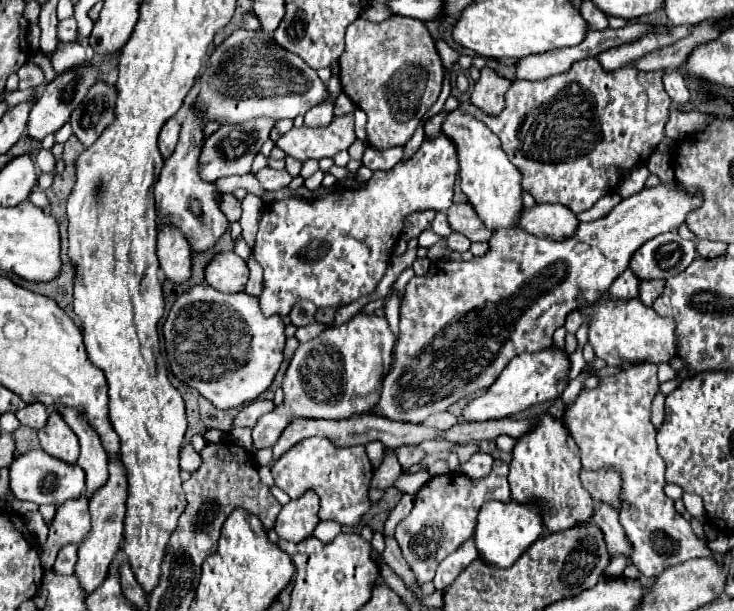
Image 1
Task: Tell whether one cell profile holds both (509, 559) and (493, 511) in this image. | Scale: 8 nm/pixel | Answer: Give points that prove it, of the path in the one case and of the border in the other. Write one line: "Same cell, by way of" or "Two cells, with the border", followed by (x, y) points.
Same cell, by way of (513, 544)

